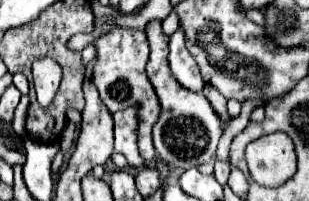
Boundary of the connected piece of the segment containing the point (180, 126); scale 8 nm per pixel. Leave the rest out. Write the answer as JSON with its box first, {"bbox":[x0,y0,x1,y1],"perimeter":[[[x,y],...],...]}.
{"bbox":[144,19,222,169],"perimeter":[[[158,19],[150,21],[144,31],[146,31],[148,43],[150,43],[150,59],[148,59],[148,65],[146,65],[146,73],[148,73],[150,83],[154,85],[154,91],[158,95],[158,101],[160,101],[160,107],[162,107],[160,117],[154,123],[154,129],[152,129],[154,149],[158,153],[158,157],[164,159],[164,163],[170,165],[170,167],[190,169],[190,167],[204,165],[216,153],[216,145],[218,145],[218,139],[222,135],[220,119],[202,93],[186,91],[184,87],[180,87],[172,79],[170,69],[168,69],[168,61],[166,61],[168,37],[162,33],[160,21]]]}

